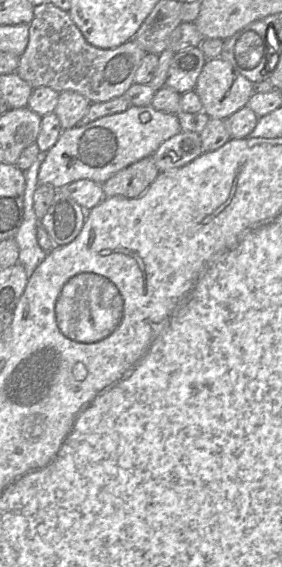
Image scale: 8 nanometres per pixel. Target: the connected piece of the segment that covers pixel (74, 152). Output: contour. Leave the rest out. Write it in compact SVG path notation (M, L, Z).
M131 105L123 112L101 117L85 126L63 130L39 168L38 183L55 189L77 180L103 184L121 169L152 156L164 141L179 132L178 115L159 111L151 105Z

